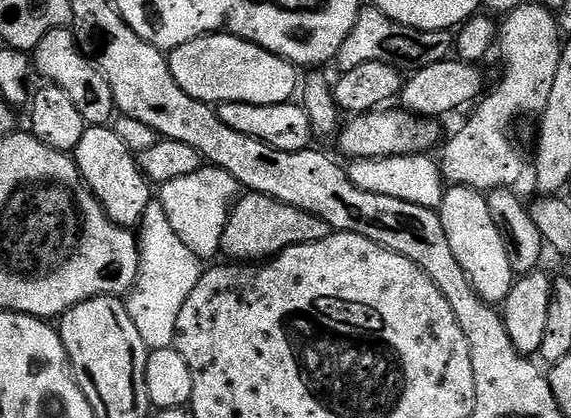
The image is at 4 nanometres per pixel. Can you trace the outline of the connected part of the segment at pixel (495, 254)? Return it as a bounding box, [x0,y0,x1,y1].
[439,186,515,305]

